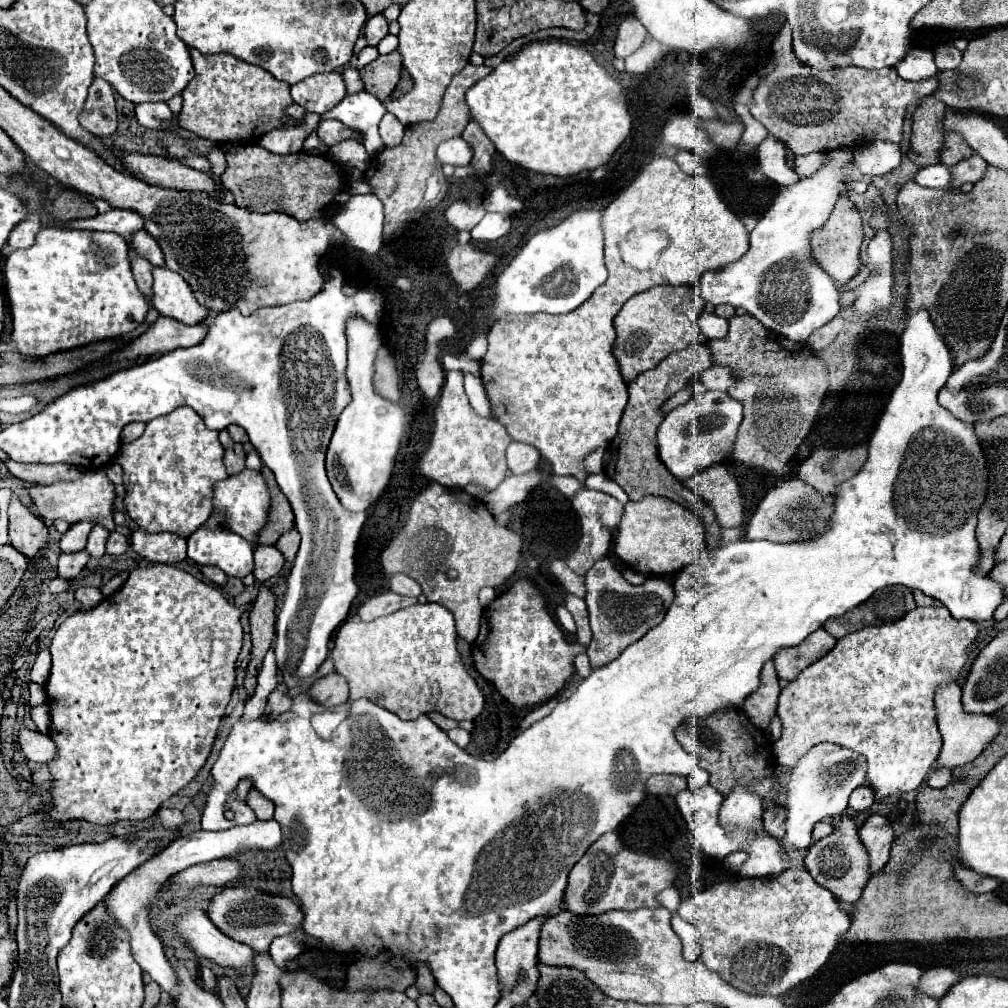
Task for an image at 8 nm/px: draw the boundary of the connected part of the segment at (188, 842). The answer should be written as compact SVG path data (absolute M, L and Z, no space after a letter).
M256 820L254 824L234 826L234 828L224 830L224 832L204 832L204 830L190 832L186 836L176 838L160 854L156 854L154 858L144 862L140 868L130 872L124 880L120 880L112 888L112 892L106 896L104 904L108 906L110 916L130 934L132 956L136 958L140 968L144 972L148 972L152 976L152 980L158 982L158 986L164 992L172 994L178 986L178 980L176 980L176 974L174 974L166 954L164 954L164 948L162 948L160 940L156 938L156 934L152 932L150 920L148 920L150 904L152 904L156 892L162 888L162 884L170 876L182 872L188 866L194 866L194 864L200 864L200 862L210 862L210 860L216 860L216 858L226 858L226 856L232 856L240 850L274 850L276 846L280 846L280 842L282 842L282 830L280 830L280 824L276 820L266 820L266 822Z

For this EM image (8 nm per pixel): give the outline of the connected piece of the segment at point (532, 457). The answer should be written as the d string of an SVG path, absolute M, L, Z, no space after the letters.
M512 442L506 450L506 458L508 458L508 468L512 470L512 474L526 474L538 466L540 452L530 444Z

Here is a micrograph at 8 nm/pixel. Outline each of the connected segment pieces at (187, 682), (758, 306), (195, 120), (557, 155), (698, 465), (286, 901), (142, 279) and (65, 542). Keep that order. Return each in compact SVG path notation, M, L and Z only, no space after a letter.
M153 564L148 568L132 570L128 582L118 592L104 598L92 610L74 612L60 624L50 644L52 670L44 686L46 704L50 706L50 720L52 720L48 736L56 744L56 758L48 762L50 774L54 778L50 788L50 798L54 808L48 812L44 828L60 828L62 822L68 822L68 820L86 820L100 826L116 824L120 820L146 820L162 806L162 802L166 802L170 796L174 796L178 790L182 790L188 782L196 778L196 774L206 764L212 752L212 744L214 744L220 720L226 714L226 706L236 686L236 660L242 650L240 614L242 614L240 608L232 606L214 586L196 580L192 574L176 566Z
M848 148L830 150L826 168L792 186L780 188L768 212L750 232L750 250L740 260L702 274L698 290L704 302L744 308L768 330L802 344L808 342L814 330L836 318L840 312L840 292L832 278L812 260L810 234L832 214L840 188L848 178L852 156L854 152Z
M190 50L196 76L182 92L182 110L180 110L180 126L200 138L212 140L212 142L258 142L264 132L270 132L274 128L288 128L292 124L300 124L300 120L294 120L286 114L286 108L294 104L290 96L290 86L282 80L276 80L260 66L252 66L248 62L242 62L230 54L202 54L198 50Z
M564 40L534 42L526 46L522 52L502 62L490 76L478 80L466 92L466 102L472 120L482 126L496 150L502 152L508 162L552 176L574 176L584 170L596 170L612 158L632 128L624 90L618 80L614 80L604 66L596 64L582 46Z
M708 390L704 394L698 394L690 402L666 414L664 422L660 424L658 430L660 460L680 482L686 482L700 470L730 460L734 436L740 422L742 422L742 404L734 400L730 394L718 390Z
M226 888L224 892L212 898L212 904L208 908L208 918L218 930L234 938L236 942L248 944L254 952L266 952L276 936L286 936L292 934L296 928L300 928L304 916L300 906L296 906L290 898L272 896L248 888Z
M130 246L130 262L132 262L132 272L138 284L138 290L144 294L144 298L152 304L152 264L144 258L140 258L134 248Z
M80 520L76 524L70 526L70 530L62 536L60 540L60 548L62 552L78 552L84 550L86 540L88 540L88 532L96 526L94 520Z

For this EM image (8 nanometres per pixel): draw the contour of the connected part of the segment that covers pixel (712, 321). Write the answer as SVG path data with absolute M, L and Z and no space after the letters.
M702 312L698 318L698 324L706 338L724 338L728 334L728 320L712 312Z

